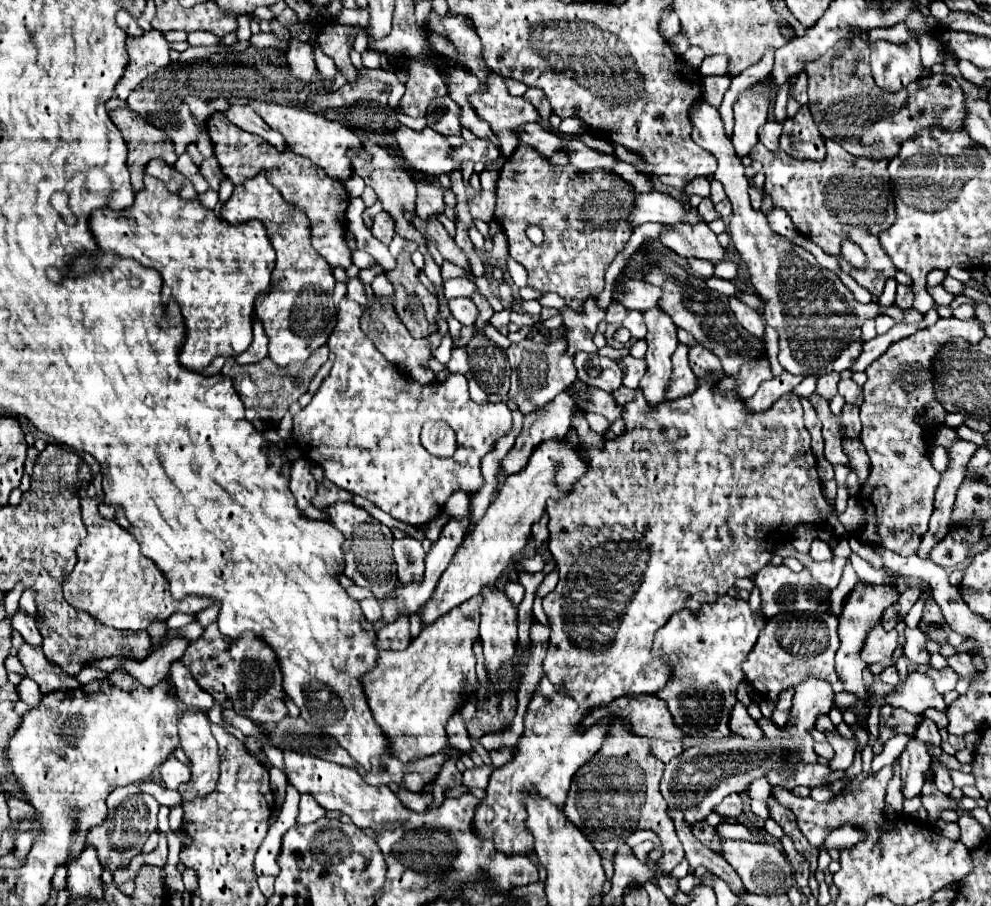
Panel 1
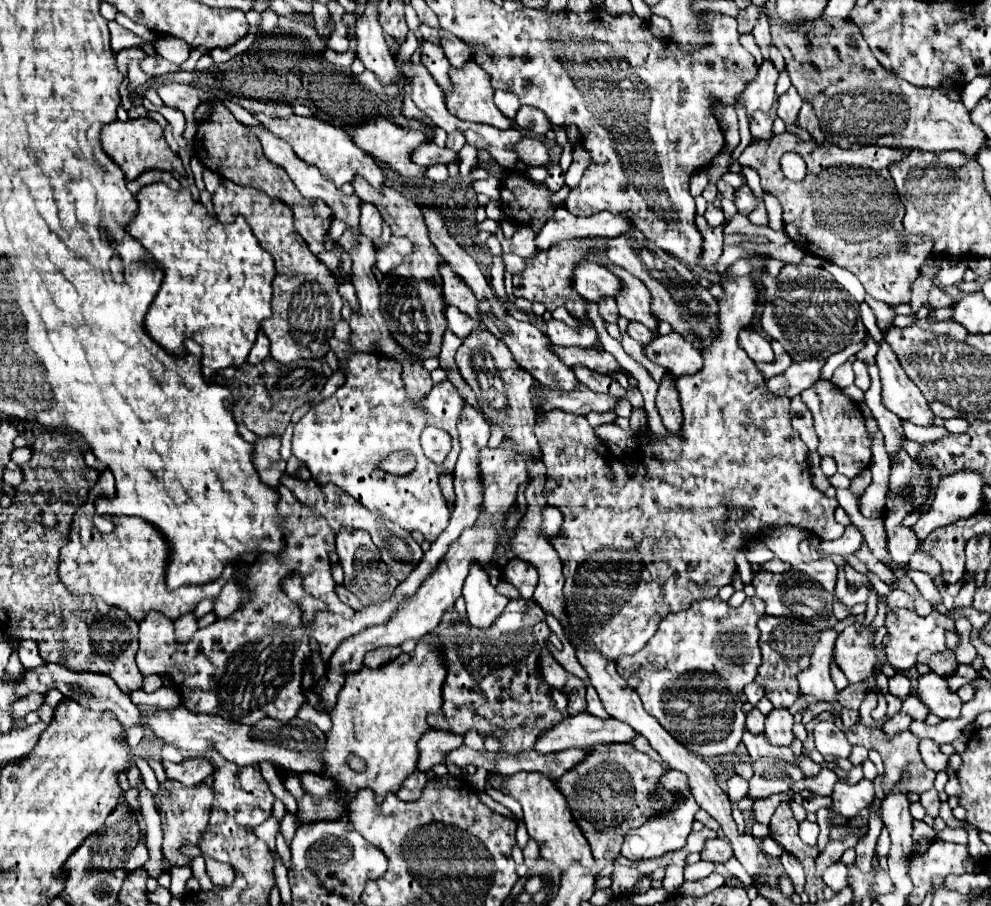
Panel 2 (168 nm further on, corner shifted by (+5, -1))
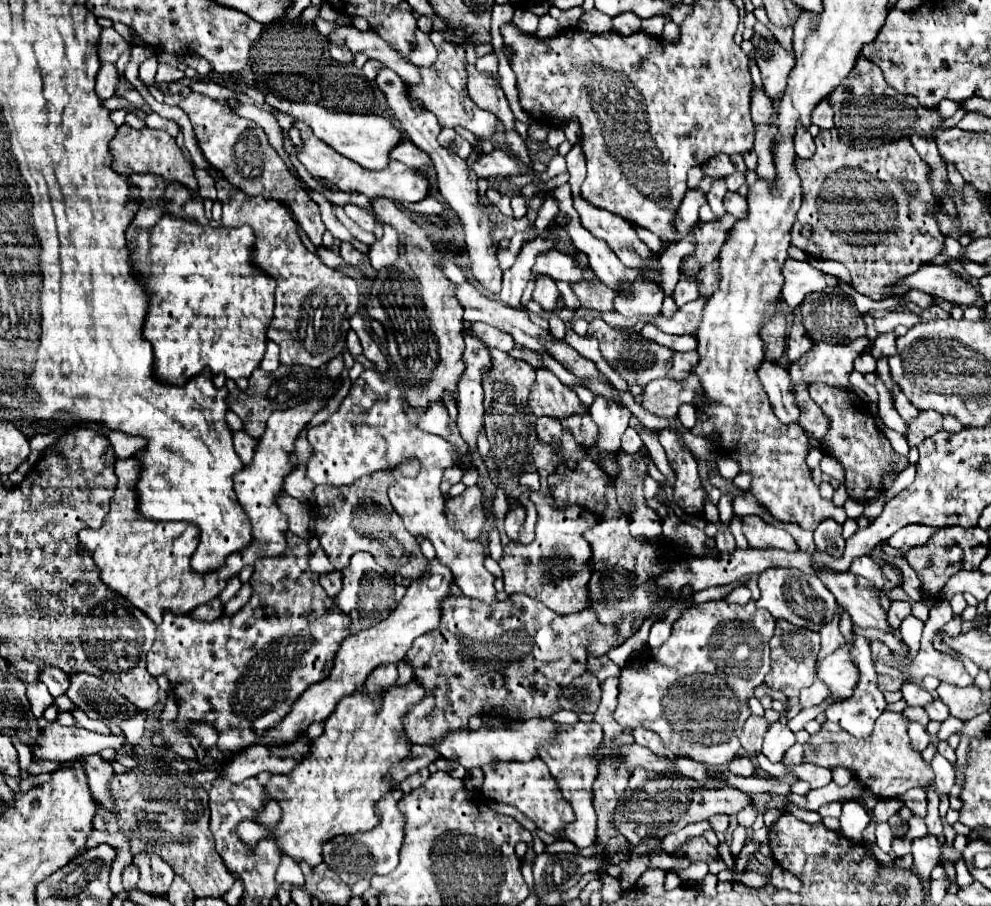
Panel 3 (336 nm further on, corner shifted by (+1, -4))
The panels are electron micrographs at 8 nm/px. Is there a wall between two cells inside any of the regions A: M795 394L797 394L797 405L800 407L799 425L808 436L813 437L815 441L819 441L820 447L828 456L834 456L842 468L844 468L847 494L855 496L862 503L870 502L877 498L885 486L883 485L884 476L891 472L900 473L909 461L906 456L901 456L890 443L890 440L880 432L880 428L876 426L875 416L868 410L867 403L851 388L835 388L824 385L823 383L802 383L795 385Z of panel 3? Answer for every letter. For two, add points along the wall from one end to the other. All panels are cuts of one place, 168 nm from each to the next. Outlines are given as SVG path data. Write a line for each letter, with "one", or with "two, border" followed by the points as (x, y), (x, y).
A: two, border (809, 385), (808, 393), (811, 399), (820, 408), (828, 421), (826, 431), (818, 440)

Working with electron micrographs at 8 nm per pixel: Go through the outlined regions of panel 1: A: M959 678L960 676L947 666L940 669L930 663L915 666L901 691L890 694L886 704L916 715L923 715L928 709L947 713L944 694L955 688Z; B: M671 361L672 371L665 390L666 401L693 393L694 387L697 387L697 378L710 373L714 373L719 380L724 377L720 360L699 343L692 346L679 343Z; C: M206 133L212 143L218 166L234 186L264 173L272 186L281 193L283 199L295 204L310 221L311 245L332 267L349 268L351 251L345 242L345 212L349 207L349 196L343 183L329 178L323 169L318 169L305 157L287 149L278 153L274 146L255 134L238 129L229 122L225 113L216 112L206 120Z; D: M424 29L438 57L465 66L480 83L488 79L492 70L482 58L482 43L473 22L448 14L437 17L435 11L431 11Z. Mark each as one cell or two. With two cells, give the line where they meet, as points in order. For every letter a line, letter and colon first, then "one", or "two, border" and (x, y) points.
A: two, border (913, 669), (925, 672), (930, 676), (933, 679), (934, 686), (943, 695)
B: two, border (688, 346), (688, 363), (690, 369), (697, 377)
C: one
D: one

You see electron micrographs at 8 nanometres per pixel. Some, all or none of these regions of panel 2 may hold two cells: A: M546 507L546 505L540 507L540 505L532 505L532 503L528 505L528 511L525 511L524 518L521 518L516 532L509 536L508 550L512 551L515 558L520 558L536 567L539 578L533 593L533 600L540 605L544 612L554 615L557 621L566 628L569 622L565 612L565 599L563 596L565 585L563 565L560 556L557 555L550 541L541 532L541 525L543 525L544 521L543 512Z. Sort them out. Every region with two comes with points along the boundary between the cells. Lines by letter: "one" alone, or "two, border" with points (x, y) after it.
A: one

